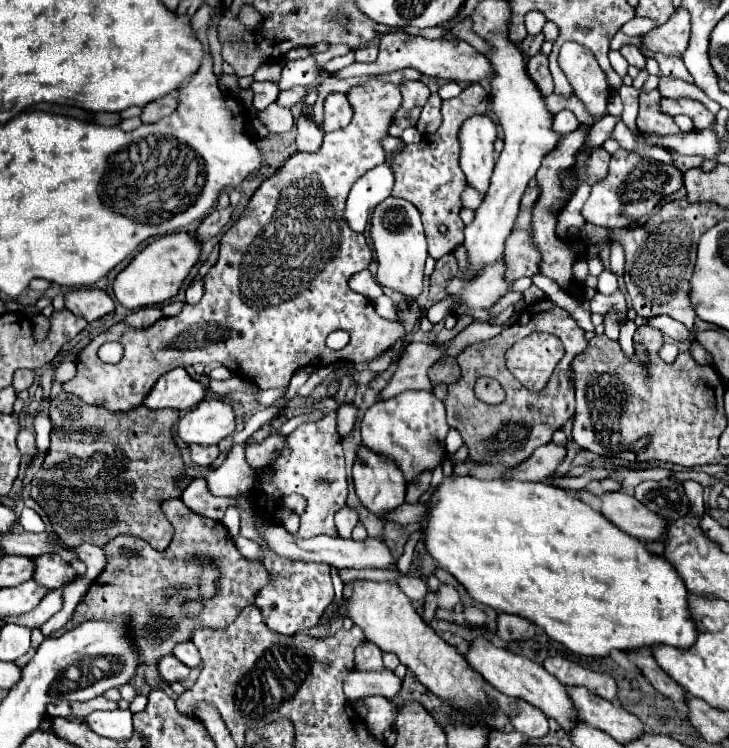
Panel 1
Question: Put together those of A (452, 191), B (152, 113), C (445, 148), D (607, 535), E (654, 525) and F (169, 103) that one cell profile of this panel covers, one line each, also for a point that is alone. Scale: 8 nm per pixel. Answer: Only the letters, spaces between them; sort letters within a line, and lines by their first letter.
A C
B F
D
E

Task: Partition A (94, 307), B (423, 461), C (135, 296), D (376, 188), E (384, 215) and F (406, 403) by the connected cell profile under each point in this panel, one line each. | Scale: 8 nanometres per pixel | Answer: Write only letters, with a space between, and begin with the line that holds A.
A
B F
C
D
E

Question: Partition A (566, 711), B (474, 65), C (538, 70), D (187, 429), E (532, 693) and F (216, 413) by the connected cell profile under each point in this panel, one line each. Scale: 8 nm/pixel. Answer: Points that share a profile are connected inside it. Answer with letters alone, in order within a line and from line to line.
A E
B
C
D F

